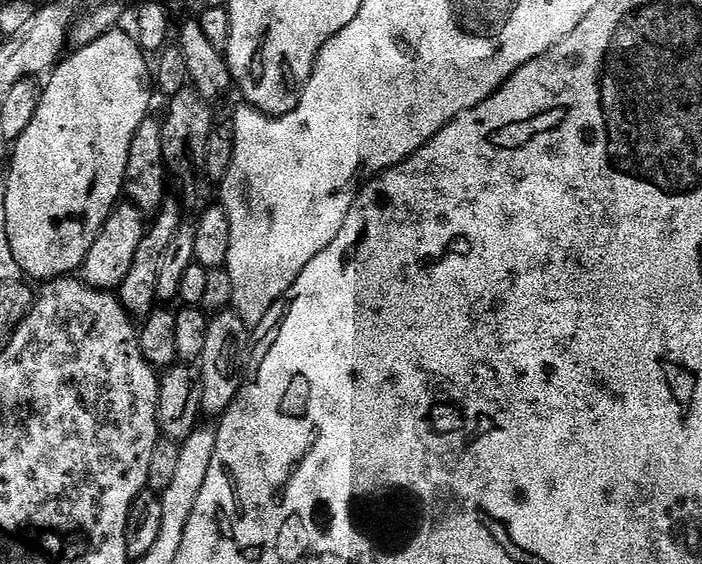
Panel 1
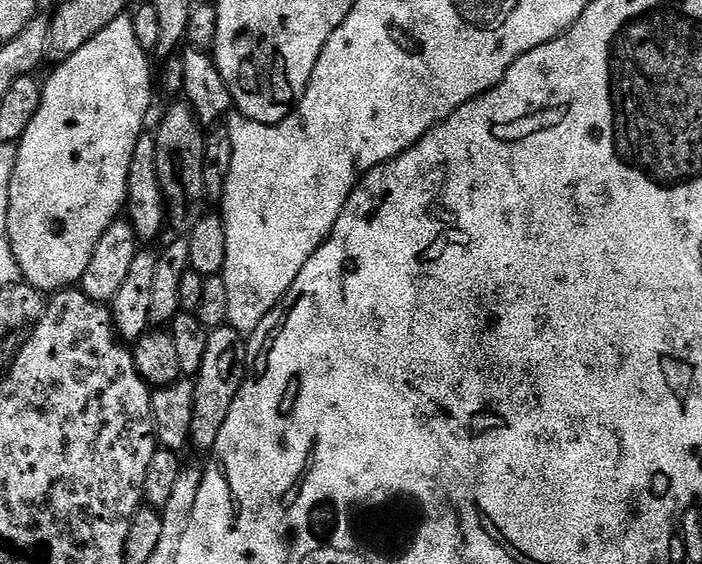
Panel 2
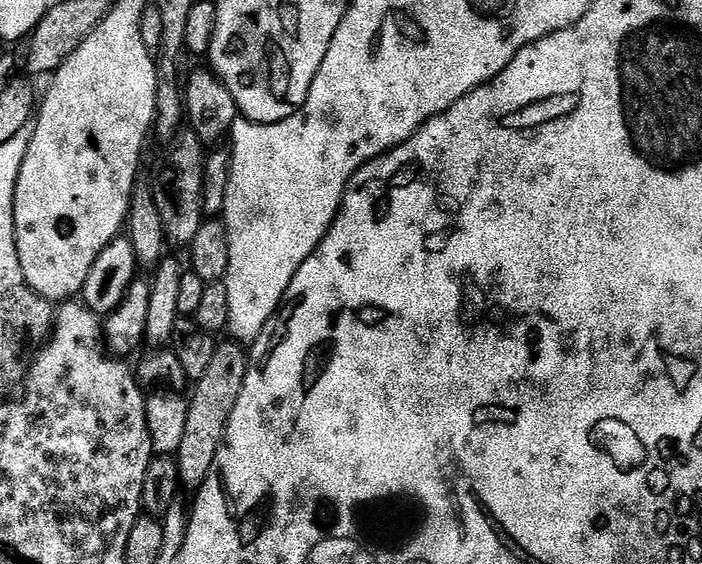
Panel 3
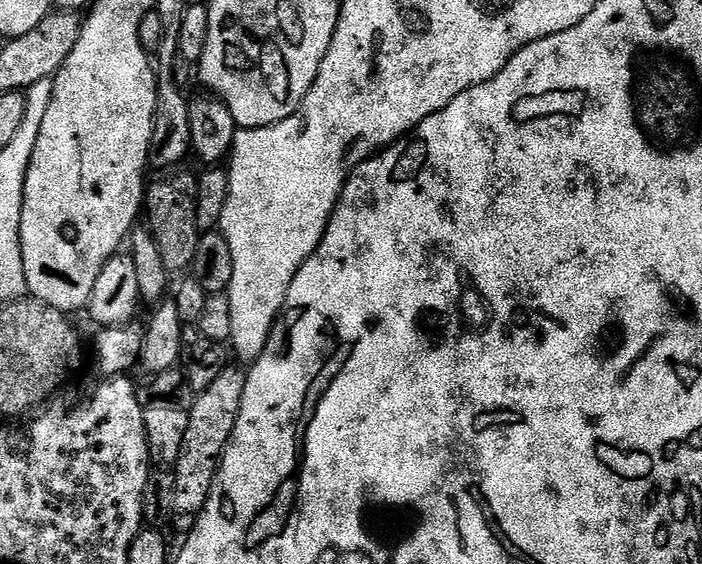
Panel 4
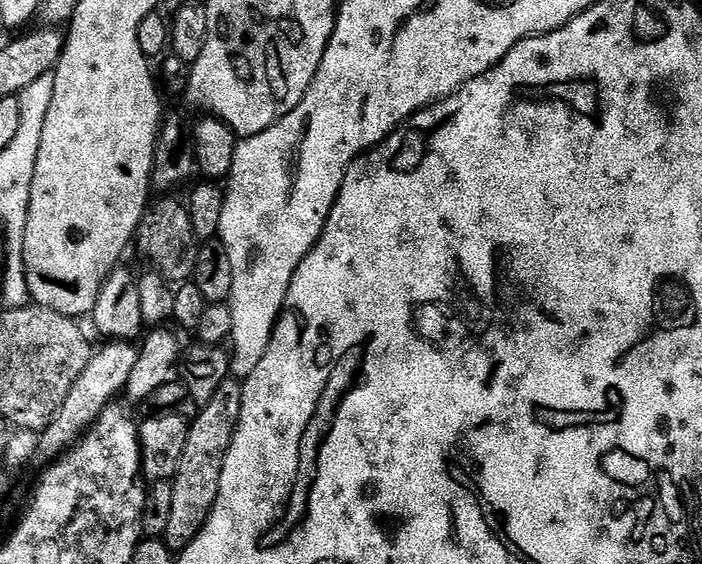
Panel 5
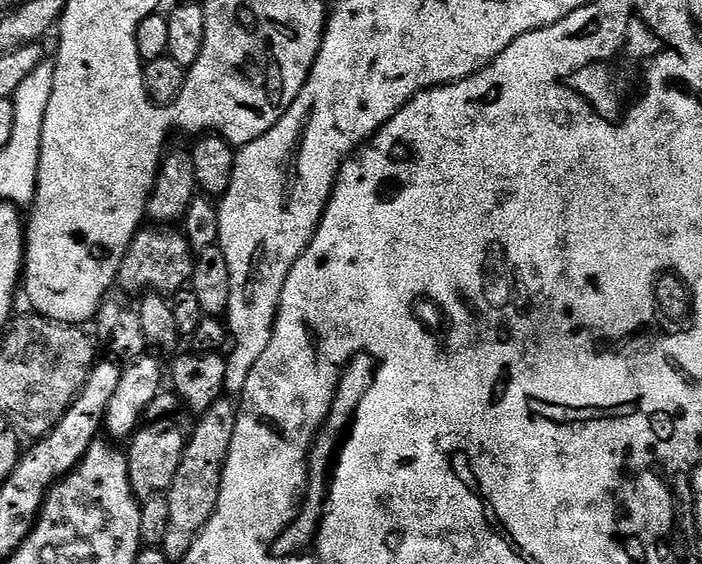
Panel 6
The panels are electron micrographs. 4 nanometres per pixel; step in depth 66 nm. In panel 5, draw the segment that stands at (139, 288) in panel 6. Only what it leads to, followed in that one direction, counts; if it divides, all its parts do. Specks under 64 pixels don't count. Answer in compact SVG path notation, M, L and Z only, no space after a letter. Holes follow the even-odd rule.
M156 198L149 203L136 231L134 248L152 263L149 265L158 270L165 280L179 286L195 277L200 244L194 234L194 226L190 226L187 203L183 199L172 199L176 198Z

